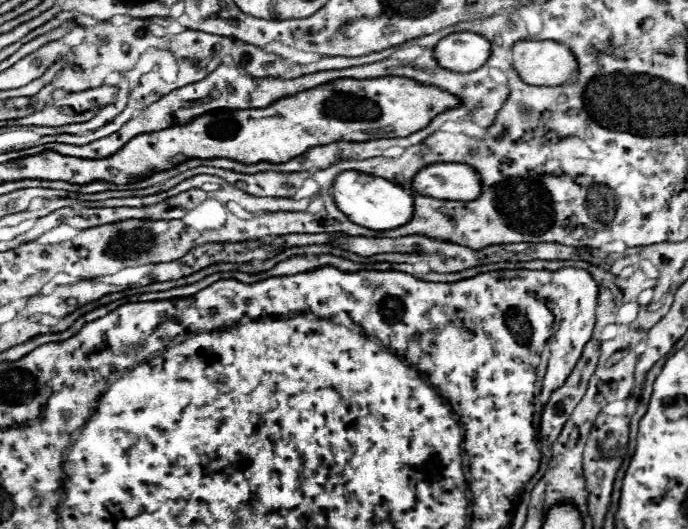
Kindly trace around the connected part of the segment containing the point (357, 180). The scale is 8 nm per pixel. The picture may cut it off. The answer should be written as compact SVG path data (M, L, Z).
M358 171L340 173L334 181L334 199L350 221L372 231L388 231L402 227L404 223L410 223L414 215L414 195L408 189L368 173L358 173Z

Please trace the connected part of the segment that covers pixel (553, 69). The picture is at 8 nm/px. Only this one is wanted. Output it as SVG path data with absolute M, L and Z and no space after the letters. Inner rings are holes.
M520 41L512 49L512 65L530 85L556 87L578 75L576 55L556 41Z

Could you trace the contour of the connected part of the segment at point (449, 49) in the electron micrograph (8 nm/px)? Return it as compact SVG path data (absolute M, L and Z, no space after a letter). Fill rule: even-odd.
M452 33L436 47L438 63L456 73L470 73L480 69L490 57L492 45L480 33Z

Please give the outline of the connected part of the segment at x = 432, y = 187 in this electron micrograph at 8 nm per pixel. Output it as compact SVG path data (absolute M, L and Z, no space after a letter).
M436 163L424 167L416 177L412 189L436 199L472 201L480 197L482 179L478 171L464 163Z

